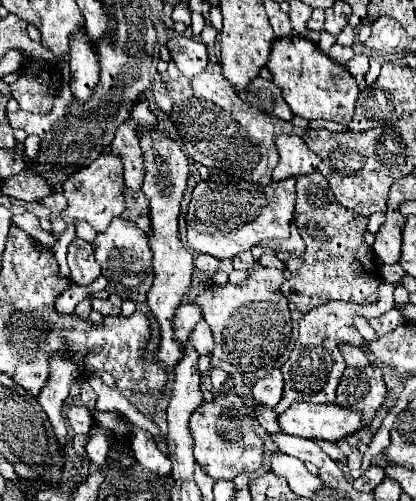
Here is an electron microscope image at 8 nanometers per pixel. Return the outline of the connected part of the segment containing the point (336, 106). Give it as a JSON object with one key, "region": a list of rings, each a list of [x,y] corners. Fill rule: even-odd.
{"region":[[[298,34],[284,36],[282,40],[276,40],[272,44],[272,52],[266,66],[274,82],[280,86],[282,96],[294,116],[306,120],[332,120],[344,126],[352,120],[354,104],[360,94],[358,84],[350,76],[348,68],[326,56],[316,42]]]}

